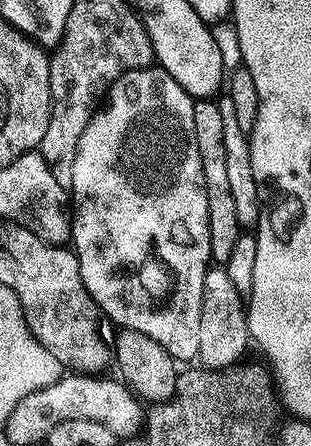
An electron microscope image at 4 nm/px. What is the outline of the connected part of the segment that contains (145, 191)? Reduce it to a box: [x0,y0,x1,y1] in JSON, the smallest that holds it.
[69,67,211,362]

